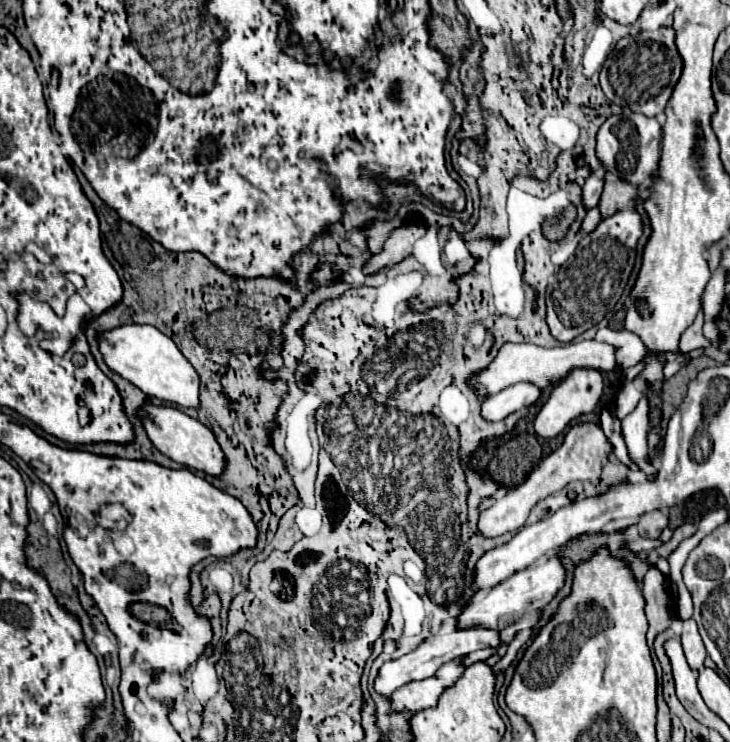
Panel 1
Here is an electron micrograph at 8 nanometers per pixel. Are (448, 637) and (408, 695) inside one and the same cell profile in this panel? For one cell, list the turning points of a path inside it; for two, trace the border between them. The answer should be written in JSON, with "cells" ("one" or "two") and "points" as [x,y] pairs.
{"cells":"two","points":[[391,697],[396,689],[402,688],[402,685],[406,685],[410,681],[421,681],[422,679],[433,677],[438,667],[459,657]]}

